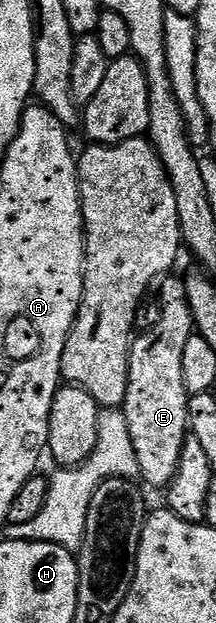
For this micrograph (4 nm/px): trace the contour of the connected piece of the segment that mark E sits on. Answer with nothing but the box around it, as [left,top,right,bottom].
[122,276,194,488]

